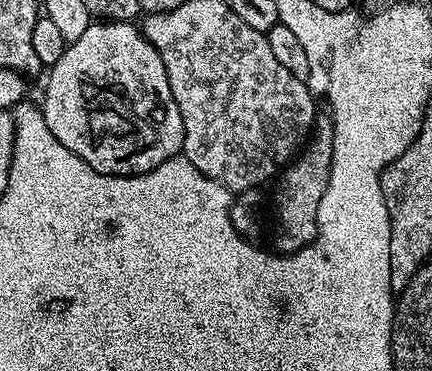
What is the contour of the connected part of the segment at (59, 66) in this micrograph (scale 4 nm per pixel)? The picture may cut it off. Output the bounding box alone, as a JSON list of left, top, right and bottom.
[41,21,185,175]

